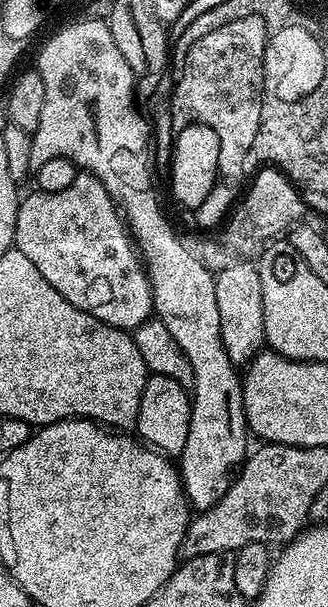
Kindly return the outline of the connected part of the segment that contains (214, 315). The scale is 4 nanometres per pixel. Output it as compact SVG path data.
M80 18L80 22L61 27L39 50L37 69L45 84L45 108L41 108L41 124L31 136L31 164L37 167L45 160L73 160L75 166L101 180L126 221L151 281L154 313L169 328L173 340L185 352L189 368L193 368L189 440L185 440L183 453L178 455L177 469L188 503L202 512L225 496L233 475L249 454L243 380L233 360L229 360L225 344L221 344L215 274L201 260L193 260L189 248L183 246L183 238L175 235L159 207L151 183L149 122L135 107L137 75L121 56L106 21Z

